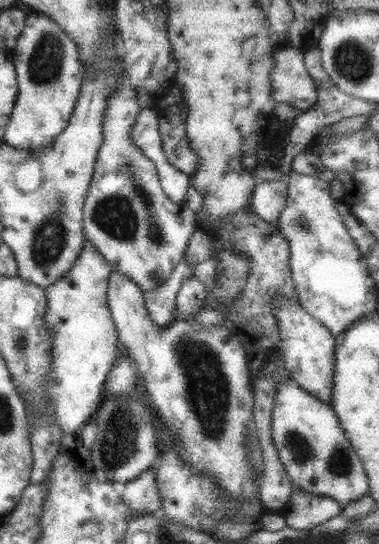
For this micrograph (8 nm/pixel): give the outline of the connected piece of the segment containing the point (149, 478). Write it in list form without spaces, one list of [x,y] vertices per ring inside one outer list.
[[[155,467],[145,470],[138,478],[121,486],[122,500],[129,514],[157,512],[161,508],[161,496],[156,484]]]

